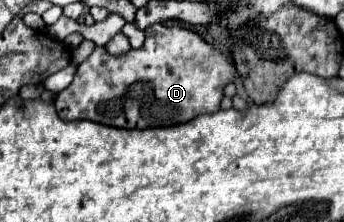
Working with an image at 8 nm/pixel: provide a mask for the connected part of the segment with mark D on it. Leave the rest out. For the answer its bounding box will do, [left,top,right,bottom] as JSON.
[55,23,235,129]

